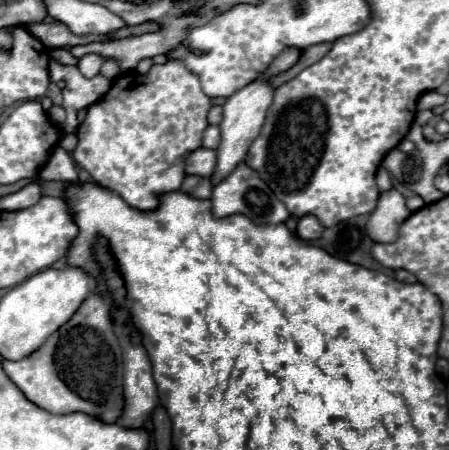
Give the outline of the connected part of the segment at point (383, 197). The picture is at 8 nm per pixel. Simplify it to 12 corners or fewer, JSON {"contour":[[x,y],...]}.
{"contour":[[394,188],[380,194],[366,222],[374,242],[392,242],[408,216]]}

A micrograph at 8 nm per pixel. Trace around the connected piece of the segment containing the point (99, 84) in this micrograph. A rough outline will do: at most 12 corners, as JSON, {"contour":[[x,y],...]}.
{"contour":[[50,60],[50,80],[66,84],[64,132],[78,130],[76,112],[112,86],[100,74],[84,78],[78,66]]}

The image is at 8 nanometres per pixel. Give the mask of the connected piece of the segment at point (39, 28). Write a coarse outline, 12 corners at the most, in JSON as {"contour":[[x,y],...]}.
{"contour":[[60,22],[30,24],[26,30],[46,48],[72,48],[104,40],[76,36]]}

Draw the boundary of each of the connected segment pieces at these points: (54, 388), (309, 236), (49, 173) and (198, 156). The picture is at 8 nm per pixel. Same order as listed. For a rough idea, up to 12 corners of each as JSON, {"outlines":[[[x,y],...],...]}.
{"outlines":[[[92,292],[24,360],[2,366],[30,402],[110,424],[122,350]],[[314,216],[298,220],[298,236],[316,240],[324,226]],[[52,152],[40,172],[42,182],[78,182],[68,152]],[[198,148],[188,156],[184,170],[210,176],[216,152]]]}

